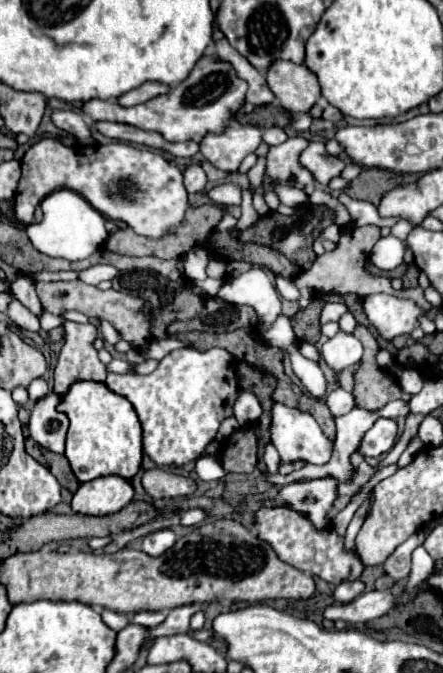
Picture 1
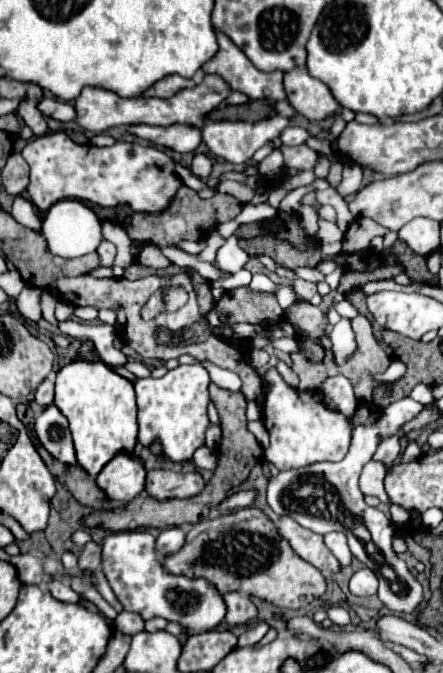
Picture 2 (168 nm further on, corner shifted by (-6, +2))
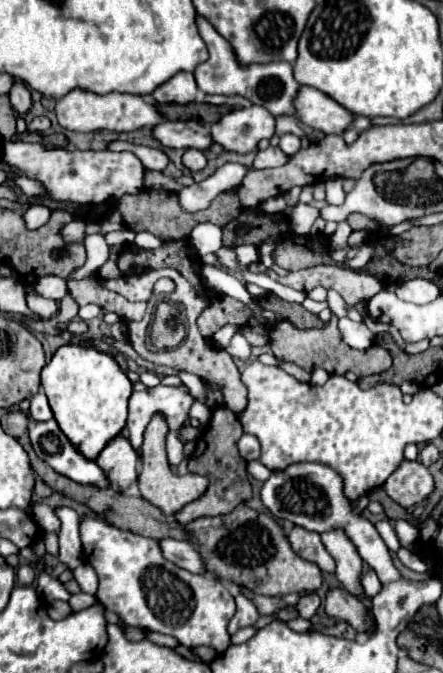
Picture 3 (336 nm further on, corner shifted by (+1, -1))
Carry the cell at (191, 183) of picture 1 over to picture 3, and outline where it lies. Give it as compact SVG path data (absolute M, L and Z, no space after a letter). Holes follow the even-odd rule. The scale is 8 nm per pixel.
M188 148L188 150L184 152L184 156L182 156L182 162L184 162L184 166L186 166L192 174L196 174L196 172L204 170L204 166L206 166L206 156L202 154L202 150Z

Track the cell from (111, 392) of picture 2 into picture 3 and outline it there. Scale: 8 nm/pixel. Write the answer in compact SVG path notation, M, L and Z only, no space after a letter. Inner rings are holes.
M76 344L62 346L42 368L42 388L60 430L86 460L96 460L126 426L132 382L110 354Z

